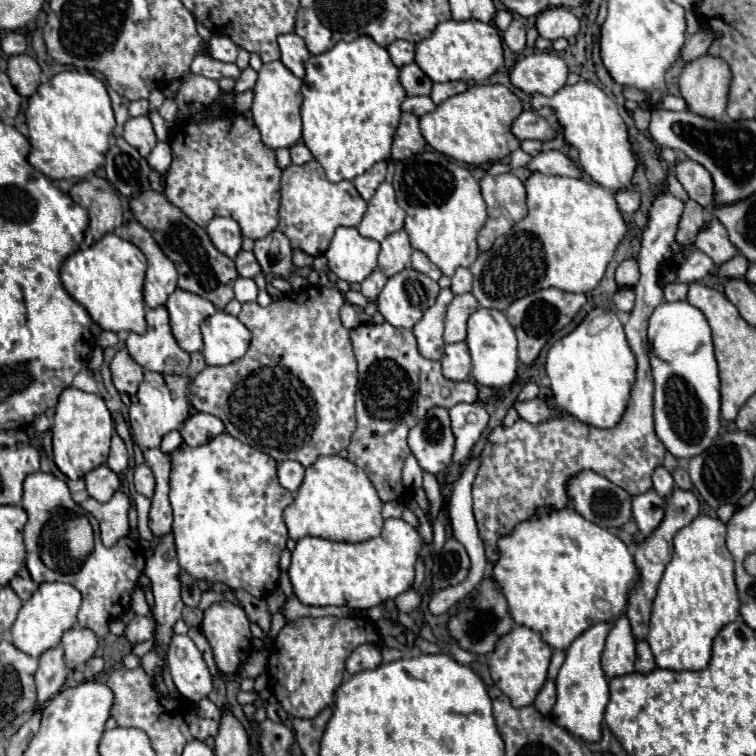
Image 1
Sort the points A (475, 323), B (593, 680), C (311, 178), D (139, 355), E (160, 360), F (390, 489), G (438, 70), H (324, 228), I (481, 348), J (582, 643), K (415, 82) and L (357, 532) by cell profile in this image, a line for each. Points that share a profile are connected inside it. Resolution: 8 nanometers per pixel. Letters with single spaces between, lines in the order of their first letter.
A I
B J
C H
D E
F
G
K
L

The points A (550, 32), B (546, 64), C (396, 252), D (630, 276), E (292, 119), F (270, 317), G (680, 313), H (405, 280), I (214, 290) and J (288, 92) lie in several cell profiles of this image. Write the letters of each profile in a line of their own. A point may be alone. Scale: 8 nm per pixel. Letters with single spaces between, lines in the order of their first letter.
A
B
C
D
E J
F
G
H
I

